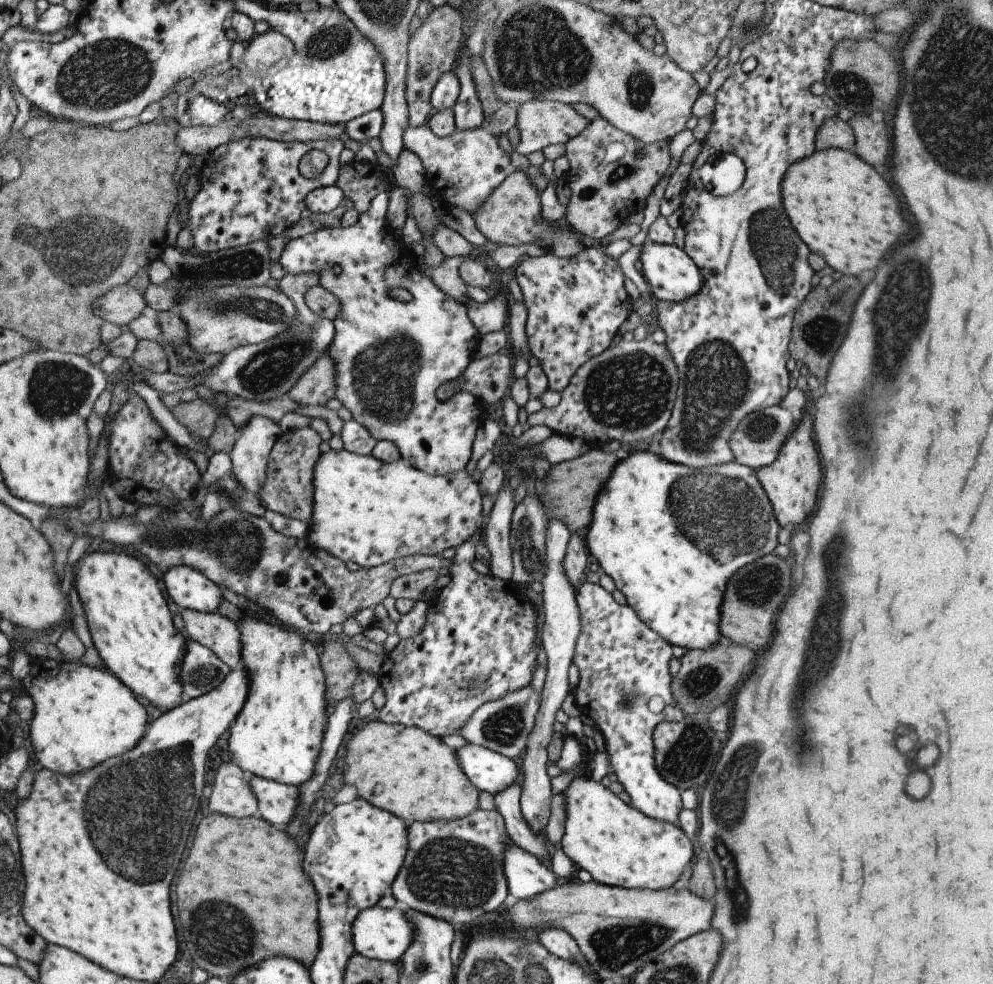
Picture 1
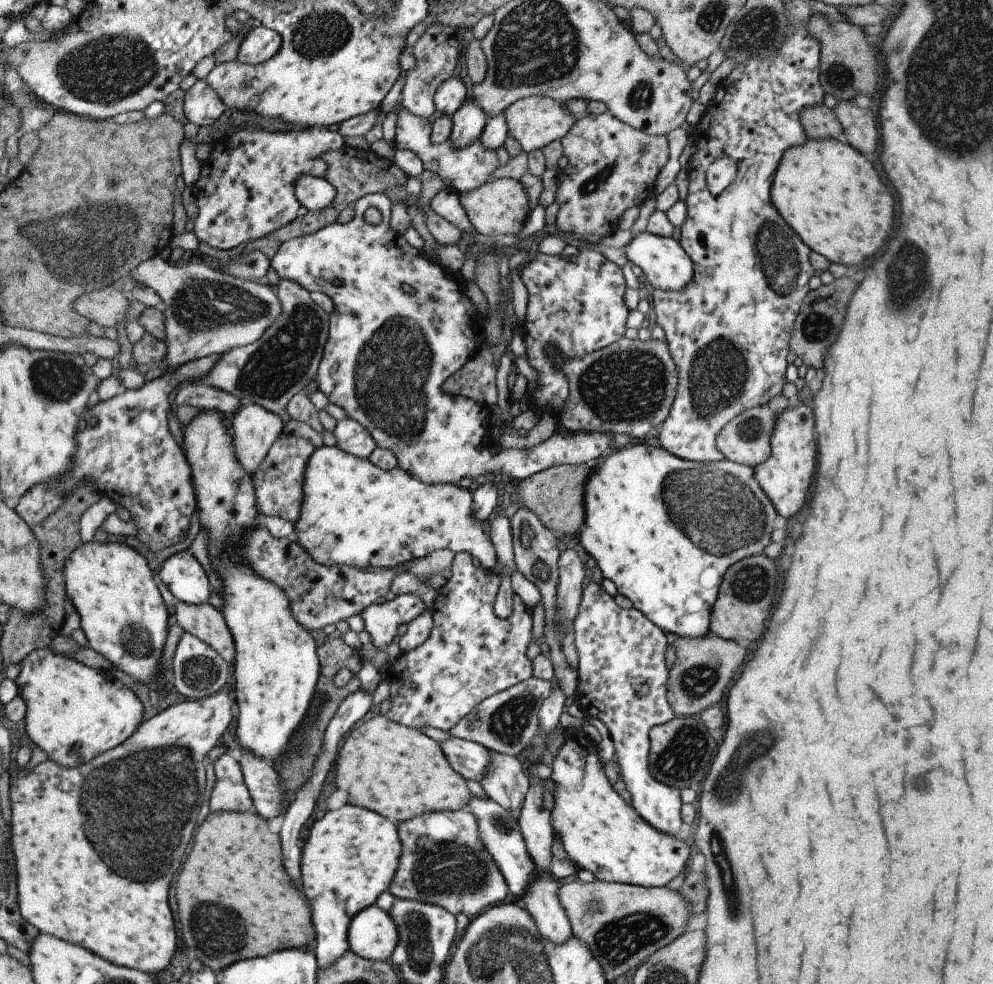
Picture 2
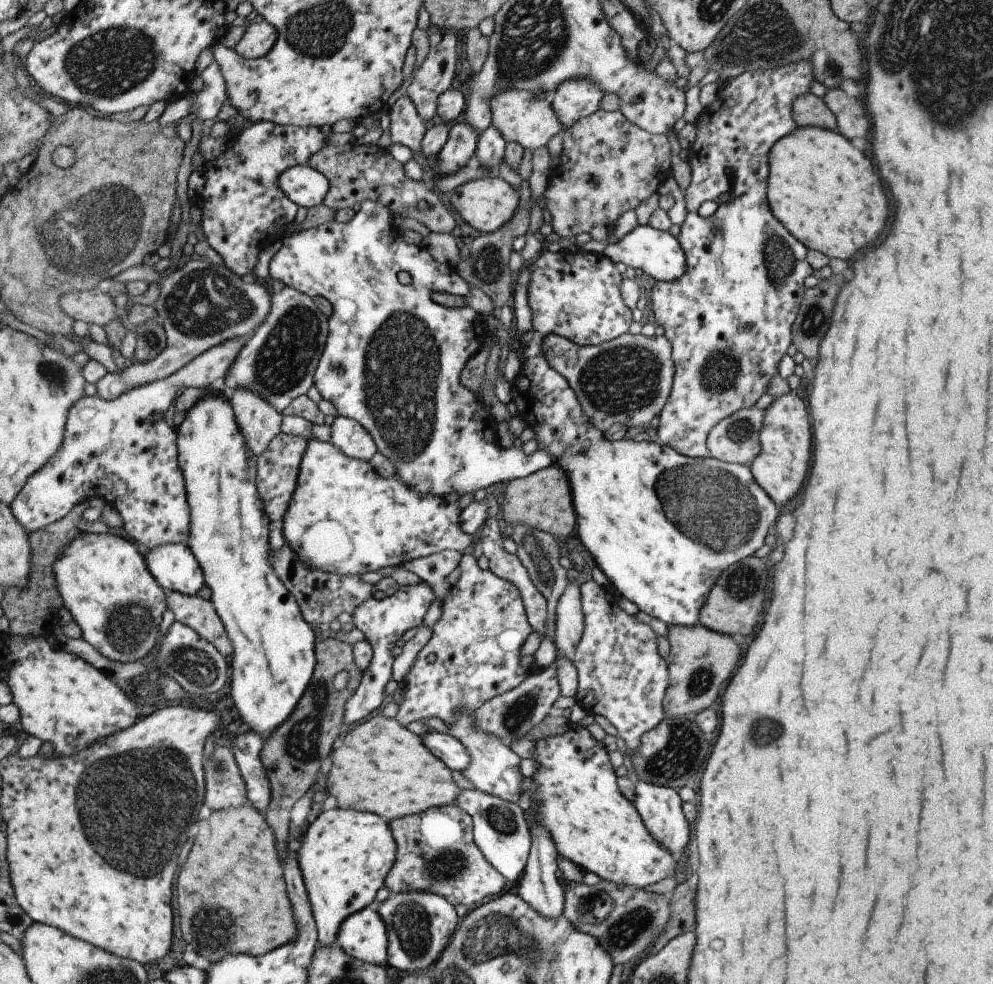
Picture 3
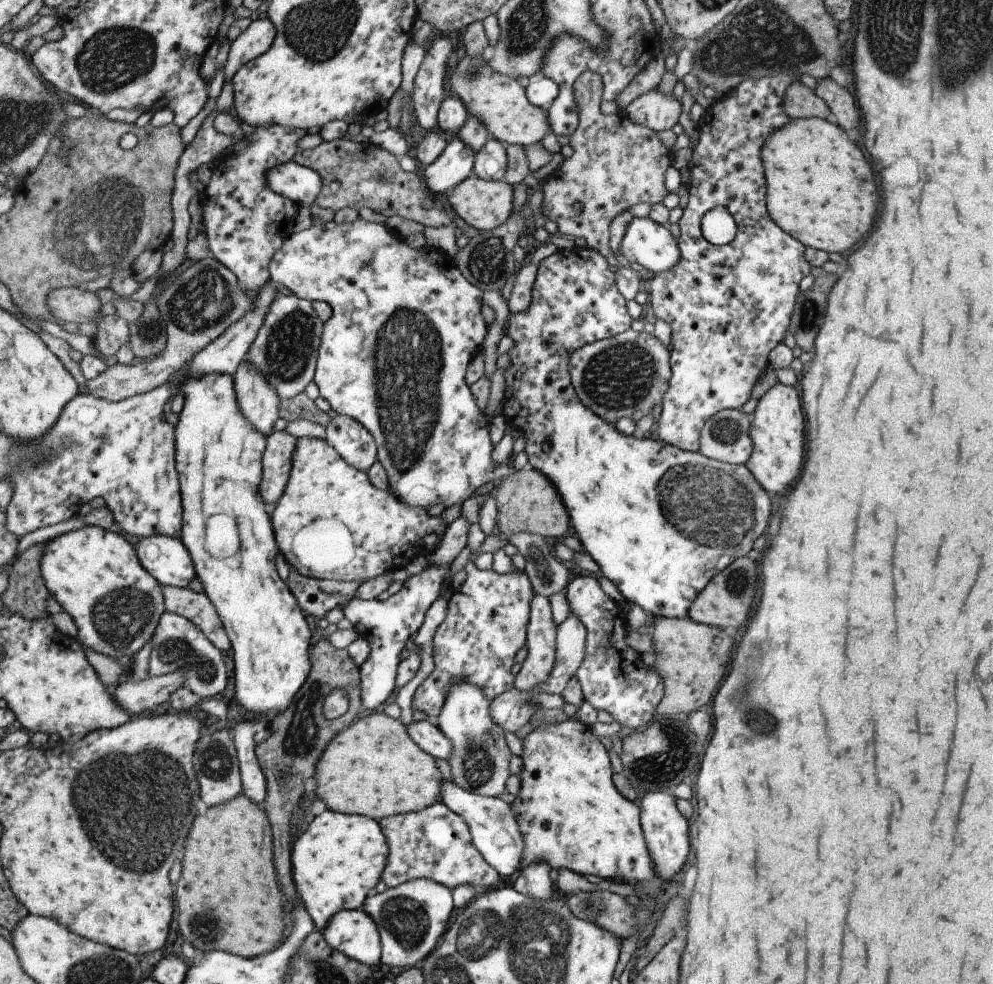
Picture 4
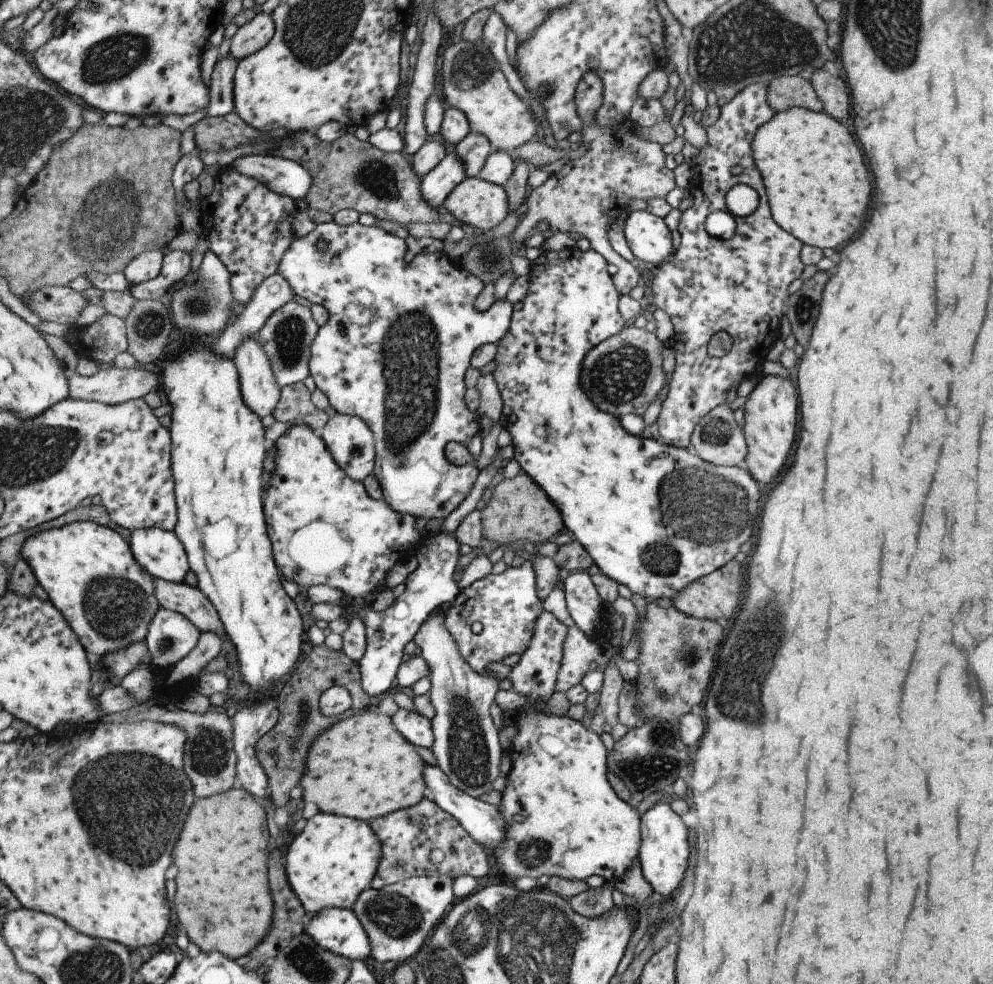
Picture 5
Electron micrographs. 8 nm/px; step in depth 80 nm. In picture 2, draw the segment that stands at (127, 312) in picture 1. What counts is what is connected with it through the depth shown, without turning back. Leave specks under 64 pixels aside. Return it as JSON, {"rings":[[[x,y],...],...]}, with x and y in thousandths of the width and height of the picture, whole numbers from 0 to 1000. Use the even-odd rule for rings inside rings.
{"rings":[[[102,292],[90,296],[88,299],[80,300],[72,309],[76,319],[84,322],[88,326],[96,327],[102,332],[115,332],[118,327],[124,327],[125,319],[129,313],[130,300],[124,299],[121,295],[116,295],[113,292]]]}

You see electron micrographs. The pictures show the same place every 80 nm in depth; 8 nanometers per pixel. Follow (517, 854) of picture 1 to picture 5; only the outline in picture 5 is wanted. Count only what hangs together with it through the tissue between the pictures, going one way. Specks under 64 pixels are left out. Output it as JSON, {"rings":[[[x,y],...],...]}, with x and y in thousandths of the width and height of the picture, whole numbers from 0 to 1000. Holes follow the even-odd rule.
{"rings":[[[427,776],[425,791],[429,799],[430,809],[437,816],[451,825],[467,842],[472,850],[491,868],[505,856],[508,851],[506,833],[499,819],[480,813],[458,801],[440,777]]]}

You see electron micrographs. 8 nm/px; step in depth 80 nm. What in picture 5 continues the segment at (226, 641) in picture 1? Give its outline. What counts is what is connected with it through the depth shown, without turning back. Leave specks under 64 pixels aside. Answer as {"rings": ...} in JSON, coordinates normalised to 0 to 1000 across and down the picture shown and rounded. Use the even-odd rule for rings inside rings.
{"rings":[[[155,587],[153,601],[160,617],[183,624],[200,642],[215,641],[225,646],[217,618],[198,598],[188,596],[186,590],[168,591]]]}

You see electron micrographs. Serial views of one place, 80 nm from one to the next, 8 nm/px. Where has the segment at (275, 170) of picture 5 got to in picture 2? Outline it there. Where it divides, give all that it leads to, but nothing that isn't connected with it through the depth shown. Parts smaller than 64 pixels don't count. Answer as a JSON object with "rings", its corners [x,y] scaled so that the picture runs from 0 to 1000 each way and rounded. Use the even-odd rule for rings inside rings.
{"rings":[[[309,176],[301,178],[294,191],[299,205],[310,214],[323,213],[327,208],[332,208],[337,199],[337,192],[329,183]]]}

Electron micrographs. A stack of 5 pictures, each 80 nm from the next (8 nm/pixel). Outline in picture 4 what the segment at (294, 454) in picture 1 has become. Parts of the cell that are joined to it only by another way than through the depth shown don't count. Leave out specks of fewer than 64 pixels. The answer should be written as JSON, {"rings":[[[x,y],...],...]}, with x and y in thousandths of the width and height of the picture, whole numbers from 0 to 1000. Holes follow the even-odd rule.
{"rings":[[[276,437],[268,443],[263,464],[264,483],[261,502],[265,504],[265,510],[269,512],[275,512],[285,500],[292,479],[292,465],[297,446],[299,445],[285,438]]]}

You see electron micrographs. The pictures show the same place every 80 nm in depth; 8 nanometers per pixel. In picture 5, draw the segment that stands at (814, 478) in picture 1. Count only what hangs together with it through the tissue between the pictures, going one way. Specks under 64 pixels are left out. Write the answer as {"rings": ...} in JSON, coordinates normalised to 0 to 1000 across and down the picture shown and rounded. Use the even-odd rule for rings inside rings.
{"rings":[[[766,381],[753,398],[748,414],[747,440],[751,449],[748,476],[768,494],[776,492],[795,467],[803,437],[803,402],[794,383]]]}

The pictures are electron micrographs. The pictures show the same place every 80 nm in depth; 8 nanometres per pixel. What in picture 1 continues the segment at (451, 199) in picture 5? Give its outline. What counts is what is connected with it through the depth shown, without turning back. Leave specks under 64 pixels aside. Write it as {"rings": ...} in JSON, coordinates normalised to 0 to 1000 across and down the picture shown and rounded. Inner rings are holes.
{"rings":[[[512,175],[512,178],[499,189],[498,192],[487,201],[483,213],[480,212],[475,217],[478,232],[486,238],[492,248],[523,249],[529,247],[545,246],[549,250],[555,251],[555,258],[560,261],[578,261],[583,255],[591,252],[591,248],[599,246],[581,240],[573,232],[561,234],[555,227],[545,226],[543,222],[543,195],[531,183],[528,175]],[[557,236],[561,236],[557,240]]]}

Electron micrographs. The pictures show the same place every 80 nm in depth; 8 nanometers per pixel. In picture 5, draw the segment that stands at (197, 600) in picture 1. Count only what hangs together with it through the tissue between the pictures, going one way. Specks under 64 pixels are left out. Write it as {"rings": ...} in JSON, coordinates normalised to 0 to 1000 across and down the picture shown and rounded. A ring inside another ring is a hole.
{"rings":[[[148,536],[134,538],[129,552],[136,571],[153,587],[182,591],[188,583],[188,569],[174,540]]]}

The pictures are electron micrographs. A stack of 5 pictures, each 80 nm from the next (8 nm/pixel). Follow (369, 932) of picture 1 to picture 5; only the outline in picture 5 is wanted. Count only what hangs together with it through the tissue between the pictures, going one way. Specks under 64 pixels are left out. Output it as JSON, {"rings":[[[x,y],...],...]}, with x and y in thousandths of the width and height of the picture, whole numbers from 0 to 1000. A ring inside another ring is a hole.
{"rings":[[[333,922],[320,925],[304,945],[321,963],[369,979],[373,972],[371,951],[353,924]]]}

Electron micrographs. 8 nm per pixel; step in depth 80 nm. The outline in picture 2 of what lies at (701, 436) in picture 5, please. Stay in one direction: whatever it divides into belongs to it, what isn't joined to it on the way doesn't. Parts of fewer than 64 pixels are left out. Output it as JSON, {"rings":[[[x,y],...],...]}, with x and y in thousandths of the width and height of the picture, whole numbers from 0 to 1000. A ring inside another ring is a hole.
{"rings":[[[770,412],[741,421],[720,442],[722,457],[733,468],[758,476],[773,464],[773,445],[780,422]]]}

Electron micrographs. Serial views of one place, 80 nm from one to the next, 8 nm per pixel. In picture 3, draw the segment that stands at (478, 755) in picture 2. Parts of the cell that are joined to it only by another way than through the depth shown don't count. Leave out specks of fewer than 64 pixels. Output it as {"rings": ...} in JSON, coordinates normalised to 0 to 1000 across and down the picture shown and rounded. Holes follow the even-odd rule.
{"rings":[[[434,741],[427,746],[421,747],[421,749],[434,763],[434,766],[447,774],[452,783],[463,785],[464,782],[467,782],[467,778],[470,778],[470,763],[454,747]]]}

